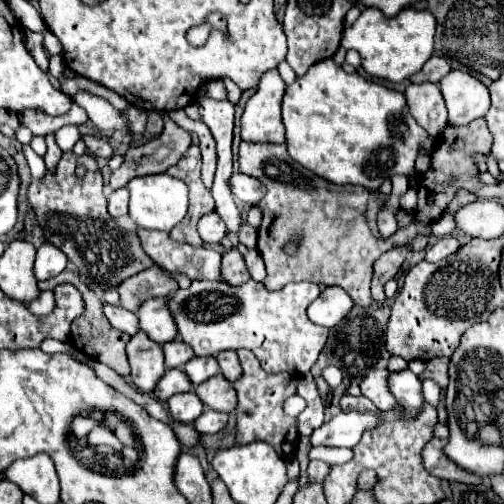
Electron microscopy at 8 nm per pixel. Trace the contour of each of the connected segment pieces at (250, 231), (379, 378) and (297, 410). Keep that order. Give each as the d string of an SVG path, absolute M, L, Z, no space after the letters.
M242 223L242 225L240 225L238 239L240 239L240 243L244 243L248 249L256 247L256 227L252 227L252 225L248 225L248 223Z
M374 369L360 383L364 397L368 397L380 411L388 411L396 405L396 399L388 387L388 375L388 369Z
M298 394L289 397L283 406L284 413L291 417L297 417L306 407L306 401Z

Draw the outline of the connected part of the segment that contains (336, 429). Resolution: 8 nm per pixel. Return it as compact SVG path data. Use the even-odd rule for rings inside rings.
M348 411L338 413L334 419L316 429L310 437L312 445L330 445L330 447L354 447L364 431L372 431L381 418L374 413L359 413ZM344 439L344 441L342 441Z

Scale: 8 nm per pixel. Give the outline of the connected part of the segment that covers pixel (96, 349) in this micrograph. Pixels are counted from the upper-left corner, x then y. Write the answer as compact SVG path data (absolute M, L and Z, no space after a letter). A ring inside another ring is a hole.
M66 269L66 271L62 271L60 275L56 275L56 277L48 279L48 281L42 281L38 287L40 287L40 289L54 289L54 287L60 285L60 283L72 283L72 285L82 293L84 303L86 303L84 315L78 317L78 319L74 321L74 325L72 325L72 333L70 333L72 345L76 345L76 347L78 347L82 353L86 353L88 357L94 357L96 361L108 365L110 369L114 369L114 371L120 373L122 377L128 377L128 375L130 375L130 365L128 365L124 347L126 347L130 335L128 335L128 333L122 333L122 331L118 331L118 329L114 329L114 327L110 325L110 321L106 319L106 315L104 315L104 311L102 311L102 301L98 299L98 295L96 295L94 291L88 289L88 285L84 285L84 283L80 281L80 277L78 277L76 273L72 273L72 271Z

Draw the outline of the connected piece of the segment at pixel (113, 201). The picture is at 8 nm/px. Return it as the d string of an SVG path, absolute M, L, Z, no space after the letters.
M122 187L108 195L108 213L116 219L128 213L128 189Z

